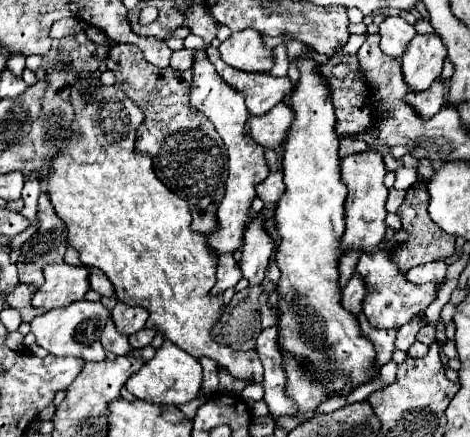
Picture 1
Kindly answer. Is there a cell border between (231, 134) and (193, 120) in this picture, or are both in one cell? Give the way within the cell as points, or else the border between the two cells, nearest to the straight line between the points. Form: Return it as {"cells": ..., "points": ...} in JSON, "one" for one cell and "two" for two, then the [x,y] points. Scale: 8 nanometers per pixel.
{"cells":"two","points":[[192,70],[191,104],[213,123],[227,149],[228,180],[225,195],[218,207],[217,213]]}

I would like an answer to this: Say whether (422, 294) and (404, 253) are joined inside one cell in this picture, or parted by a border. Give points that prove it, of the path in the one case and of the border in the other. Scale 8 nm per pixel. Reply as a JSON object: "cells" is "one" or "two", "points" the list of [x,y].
{"cells":"two","points":[[390,250],[390,259],[392,259],[392,261],[395,263],[395,266],[398,266],[400,273],[405,274]]}

